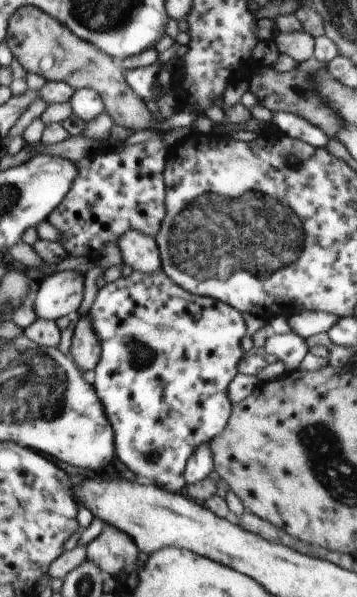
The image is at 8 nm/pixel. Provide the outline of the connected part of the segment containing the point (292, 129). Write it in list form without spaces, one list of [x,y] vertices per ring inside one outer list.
[[[284,111],[272,113],[270,122],[277,126],[278,133],[283,136],[303,140],[313,147],[324,147],[328,142],[327,136],[319,128],[312,126],[306,122],[306,119],[296,116],[294,113]]]

